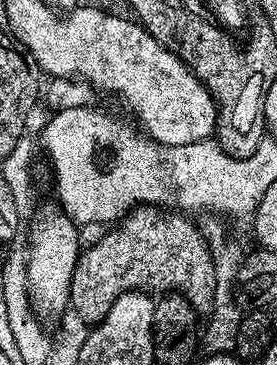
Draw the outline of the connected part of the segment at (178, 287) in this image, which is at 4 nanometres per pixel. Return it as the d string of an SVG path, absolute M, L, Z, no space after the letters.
M141 205L132 208L123 219L119 220L92 248L81 250L80 258L72 274L70 289L70 307L89 325L101 323L110 313L110 307L122 297L124 291L142 291L145 293L175 293L186 297L197 313L208 313L214 305L216 278L212 251L208 240L199 226L191 223L187 214L175 209L149 207Z

